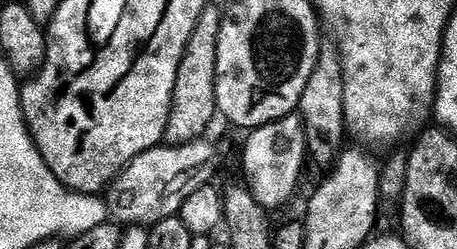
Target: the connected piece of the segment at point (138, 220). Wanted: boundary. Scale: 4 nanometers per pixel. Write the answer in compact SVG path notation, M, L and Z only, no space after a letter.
M201 140L199 142L191 142L190 145L184 145L184 146L176 146L176 147L169 147L167 145L160 145L154 149L147 150L144 153L140 153L135 160L128 163L124 167L124 173L120 174L119 177L115 179L115 181L112 183L112 185L109 187L107 196L106 196L106 204L109 208L109 215L121 225L124 226L155 226L159 225L162 221L167 220L169 218L175 217L179 210L188 197L192 196L196 191L200 191L202 189L205 189L208 185L208 183L211 182L212 178L215 176L216 172L218 170L218 152L217 150L208 143L208 140Z

